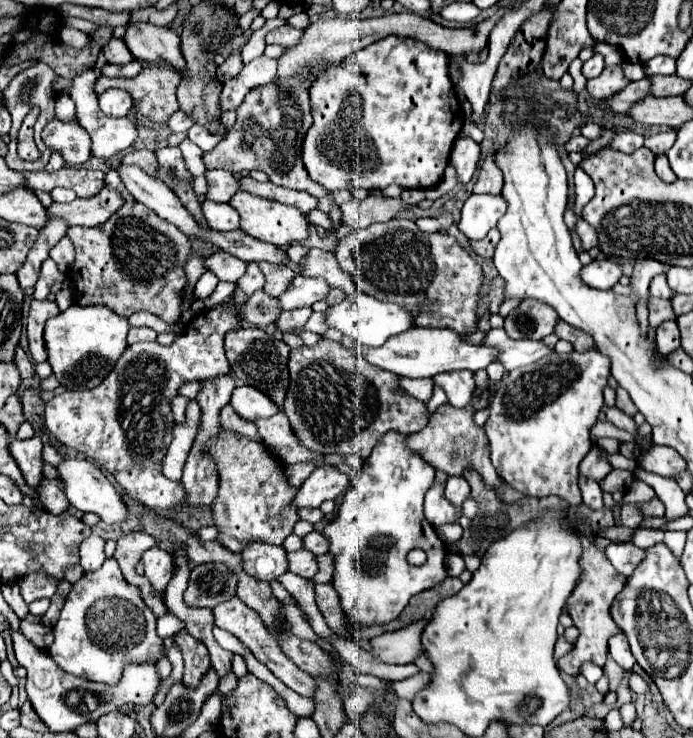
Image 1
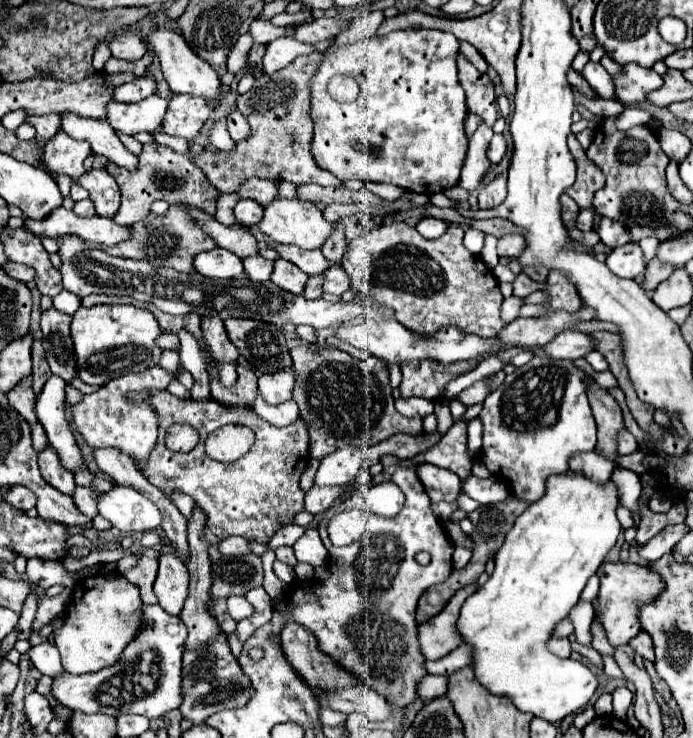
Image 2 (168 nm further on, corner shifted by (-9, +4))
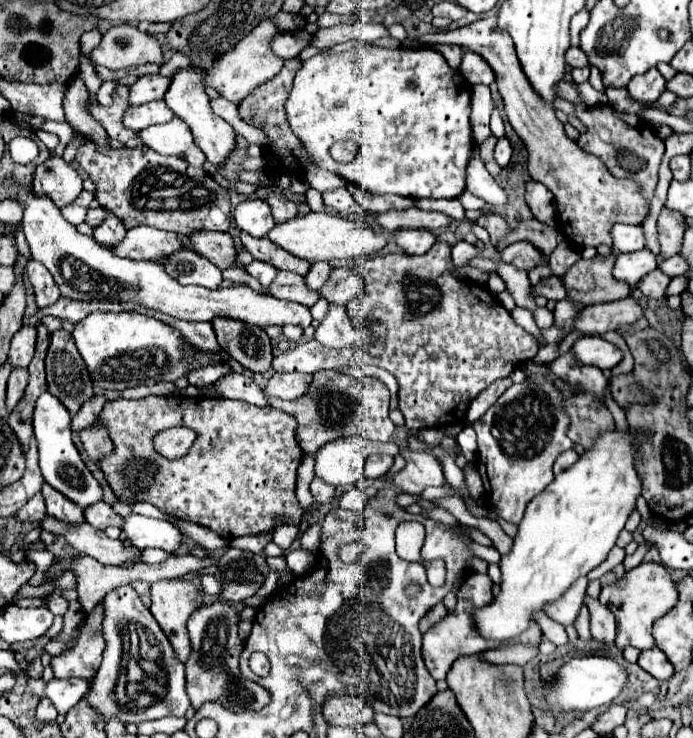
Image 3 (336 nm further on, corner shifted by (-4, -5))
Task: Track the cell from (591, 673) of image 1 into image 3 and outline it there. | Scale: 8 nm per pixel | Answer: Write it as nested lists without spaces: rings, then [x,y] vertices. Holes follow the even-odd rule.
[[[584,576],[584,578],[578,578],[578,580],[570,586],[570,590],[568,590],[558,602],[546,606],[546,614],[548,614],[554,622],[562,624],[564,628],[566,628],[566,626],[572,626],[572,624],[576,622],[578,614],[580,614],[580,608],[584,606],[586,586],[588,586],[588,578],[586,578],[586,576]]]

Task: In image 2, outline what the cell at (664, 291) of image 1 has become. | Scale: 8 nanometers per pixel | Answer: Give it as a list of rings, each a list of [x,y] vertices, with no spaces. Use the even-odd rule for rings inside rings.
[[[657,257],[651,259],[649,265],[647,265],[647,271],[645,271],[645,285],[643,285],[643,287],[645,287],[647,291],[653,291],[655,285],[659,285],[659,281],[665,281],[673,271],[675,271],[673,265],[663,263],[663,261],[659,261]]]

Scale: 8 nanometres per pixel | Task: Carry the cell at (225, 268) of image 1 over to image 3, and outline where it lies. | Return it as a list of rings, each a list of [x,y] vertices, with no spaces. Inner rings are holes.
[[[178,250],[176,254],[172,254],[164,268],[180,284],[218,288],[222,282],[222,270],[218,270],[218,266],[214,266],[210,260],[196,256],[190,250]]]

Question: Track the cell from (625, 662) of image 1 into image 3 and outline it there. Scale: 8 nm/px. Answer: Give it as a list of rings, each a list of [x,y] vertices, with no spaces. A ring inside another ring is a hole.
[[[650,648],[650,650],[642,650],[640,658],[638,658],[638,666],[644,668],[648,674],[652,674],[658,680],[668,680],[674,674],[672,664],[668,662],[666,654],[662,654],[660,648]]]

